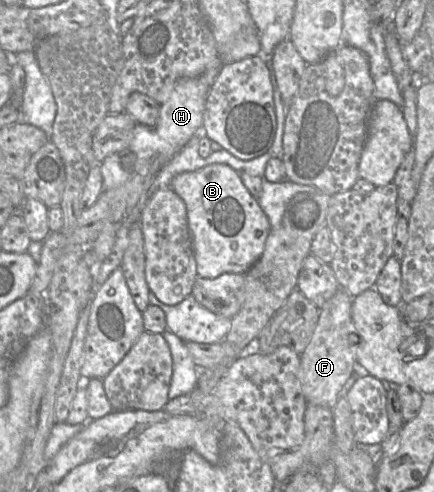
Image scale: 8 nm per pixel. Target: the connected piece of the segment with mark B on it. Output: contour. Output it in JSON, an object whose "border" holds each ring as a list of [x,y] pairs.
{"border":[[[212,164],[176,175],[170,188],[186,205],[198,277],[213,279],[224,273],[245,274],[257,262],[272,228],[237,171],[228,165]]]}

